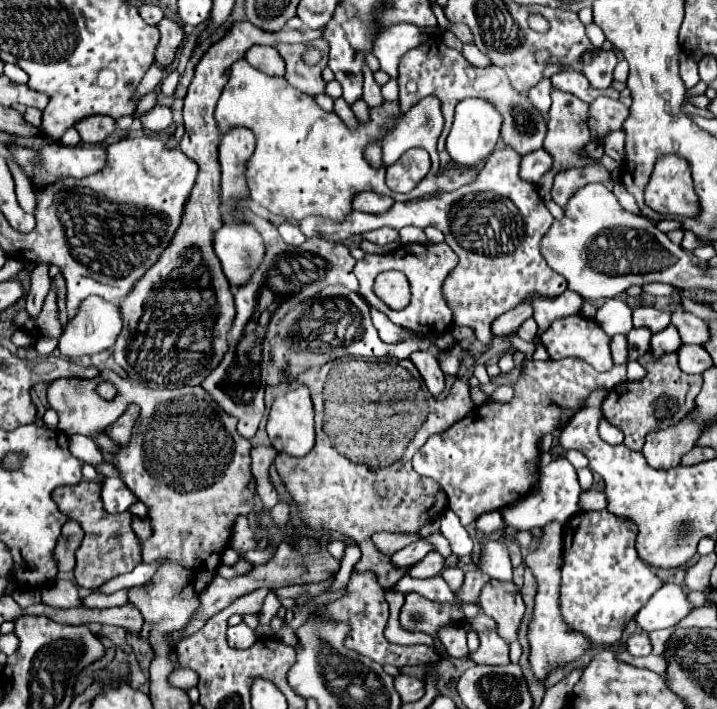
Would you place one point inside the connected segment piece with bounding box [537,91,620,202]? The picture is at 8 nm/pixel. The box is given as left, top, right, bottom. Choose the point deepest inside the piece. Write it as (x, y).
(568, 134)

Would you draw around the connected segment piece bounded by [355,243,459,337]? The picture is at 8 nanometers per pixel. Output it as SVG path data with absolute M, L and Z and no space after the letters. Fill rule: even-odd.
M427 243L427 245L401 245L391 253L385 255L365 255L361 261L357 261L355 265L355 275L359 279L359 293L363 299L367 299L367 303L371 307L375 307L377 311L385 313L389 317L391 323L395 323L397 327L403 327L407 331L413 331L421 337L435 337L441 335L445 331L451 329L453 325L453 311L447 305L445 297L443 297L443 283L449 277L451 269L455 269L455 265L459 263L459 257L455 257L455 251L447 245L447 243ZM381 271L403 271L411 283L411 303L407 309L403 311L391 311L381 299L377 299L377 295L373 293L373 279L377 277L377 273Z

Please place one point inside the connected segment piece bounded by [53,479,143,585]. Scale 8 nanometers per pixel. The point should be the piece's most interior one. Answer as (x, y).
(110, 548)

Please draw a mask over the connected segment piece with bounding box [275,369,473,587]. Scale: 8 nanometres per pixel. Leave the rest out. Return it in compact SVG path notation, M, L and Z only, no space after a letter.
M309 369L299 375L303 385L309 387L311 399L315 405L315 429L317 429L317 443L305 457L293 457L287 453L279 453L275 459L277 473L281 475L281 481L295 501L301 521L311 531L341 531L347 537L351 537L361 547L361 559L355 565L355 571L365 573L373 571L379 585L391 587L395 585L405 571L395 569L389 561L389 555L383 555L375 549L371 535L375 531L403 531L403 533L417 533L417 529L425 521L439 519L447 509L447 495L435 481L415 473L411 459L417 453L417 449L437 433L447 431L451 425L455 425L459 419L465 417L465 413L471 413L473 401L469 397L469 385L463 379L457 379L453 383L451 395L449 395L449 407L427 407L427 421L419 427L419 433L411 439L411 445L407 445L407 453L391 469L367 469L365 465L355 465L353 461L347 461L333 445L331 439L323 433L321 421L323 421L323 385L327 381L327 373L321 369Z

